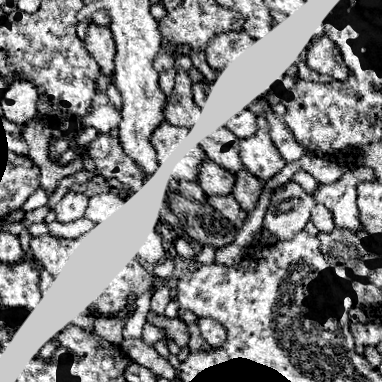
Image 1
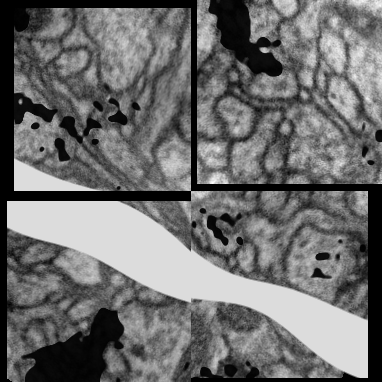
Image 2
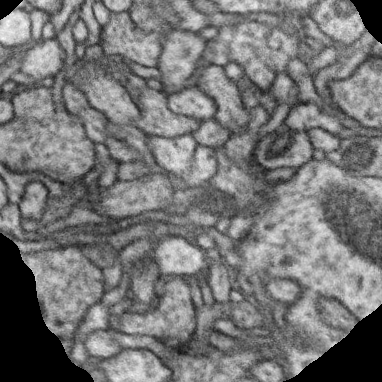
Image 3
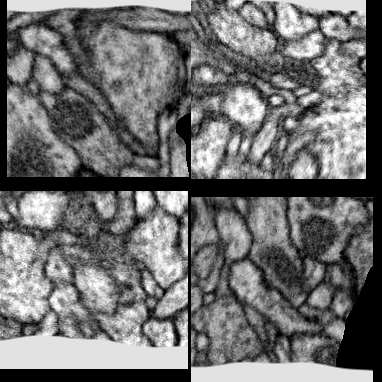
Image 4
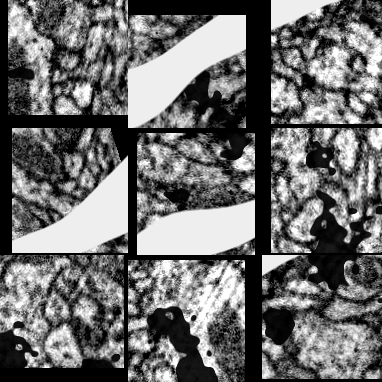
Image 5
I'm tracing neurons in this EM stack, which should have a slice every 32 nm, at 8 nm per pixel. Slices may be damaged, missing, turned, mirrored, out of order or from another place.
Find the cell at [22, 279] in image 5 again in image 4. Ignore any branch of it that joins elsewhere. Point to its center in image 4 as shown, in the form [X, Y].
[13, 277]

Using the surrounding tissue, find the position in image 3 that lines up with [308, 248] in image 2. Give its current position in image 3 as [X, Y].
[353, 96]

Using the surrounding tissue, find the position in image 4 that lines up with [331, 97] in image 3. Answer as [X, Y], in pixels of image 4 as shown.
[91, 36]

